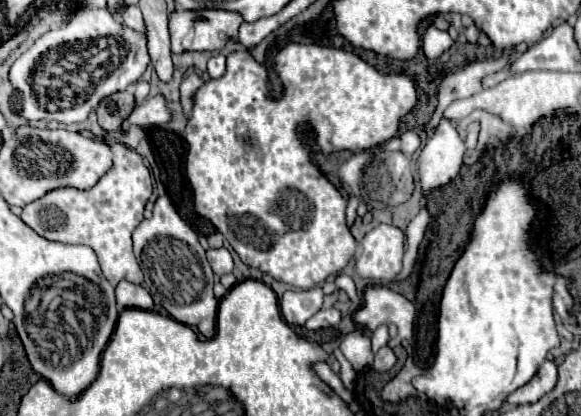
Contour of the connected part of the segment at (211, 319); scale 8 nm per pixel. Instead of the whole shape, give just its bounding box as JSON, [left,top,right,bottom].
[133,197,217,337]

